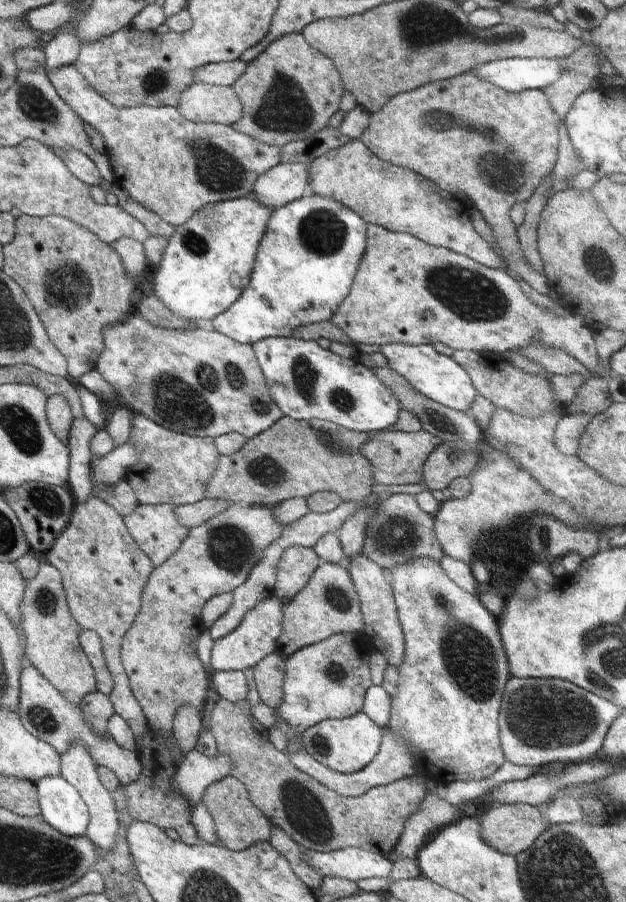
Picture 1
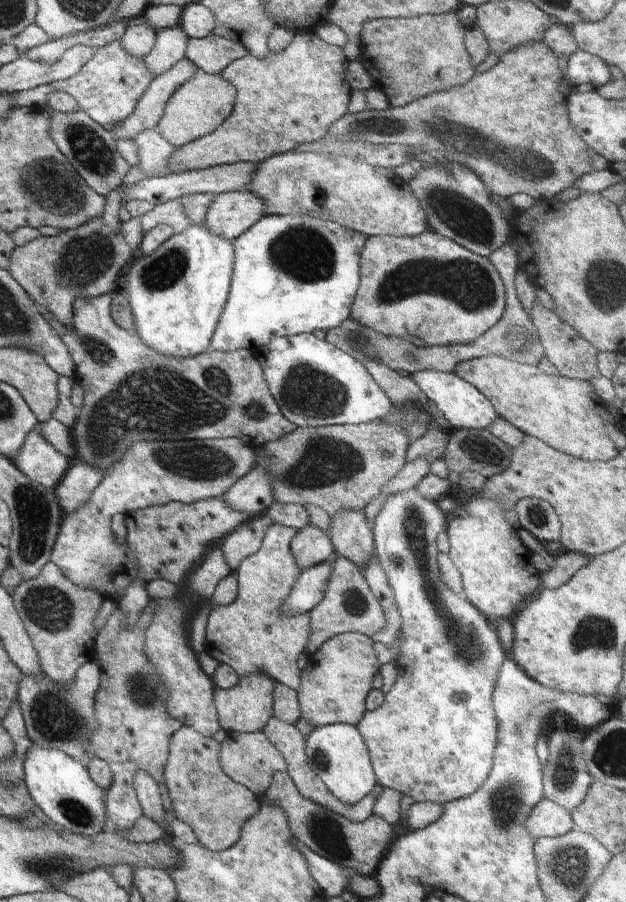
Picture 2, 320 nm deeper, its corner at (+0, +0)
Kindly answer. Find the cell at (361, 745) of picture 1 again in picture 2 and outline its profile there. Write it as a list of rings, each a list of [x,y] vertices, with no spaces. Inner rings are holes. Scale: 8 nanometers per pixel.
[[[334,723],[316,727],[305,739],[305,751],[312,772],[344,804],[360,802],[377,785],[368,749],[363,736],[354,725]]]

